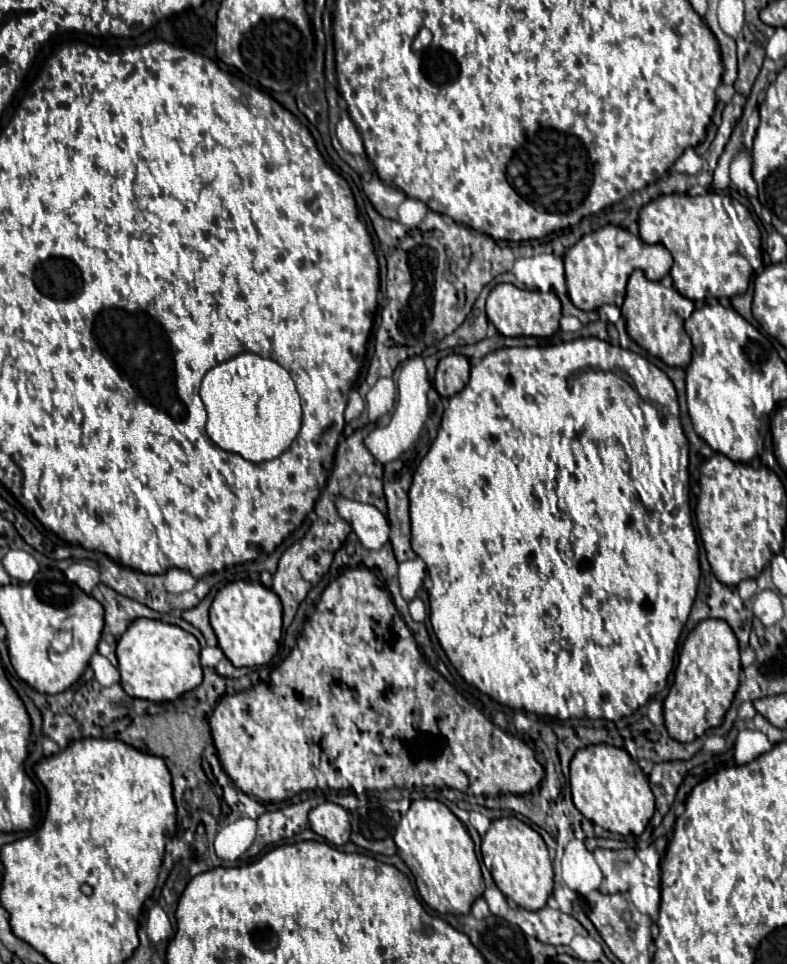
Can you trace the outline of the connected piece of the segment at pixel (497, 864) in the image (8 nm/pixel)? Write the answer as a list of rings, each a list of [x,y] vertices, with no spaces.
[[[516,817],[492,821],[488,833],[482,837],[481,852],[484,865],[490,871],[496,887],[526,911],[538,911],[546,905],[552,893],[552,861],[544,839]]]

